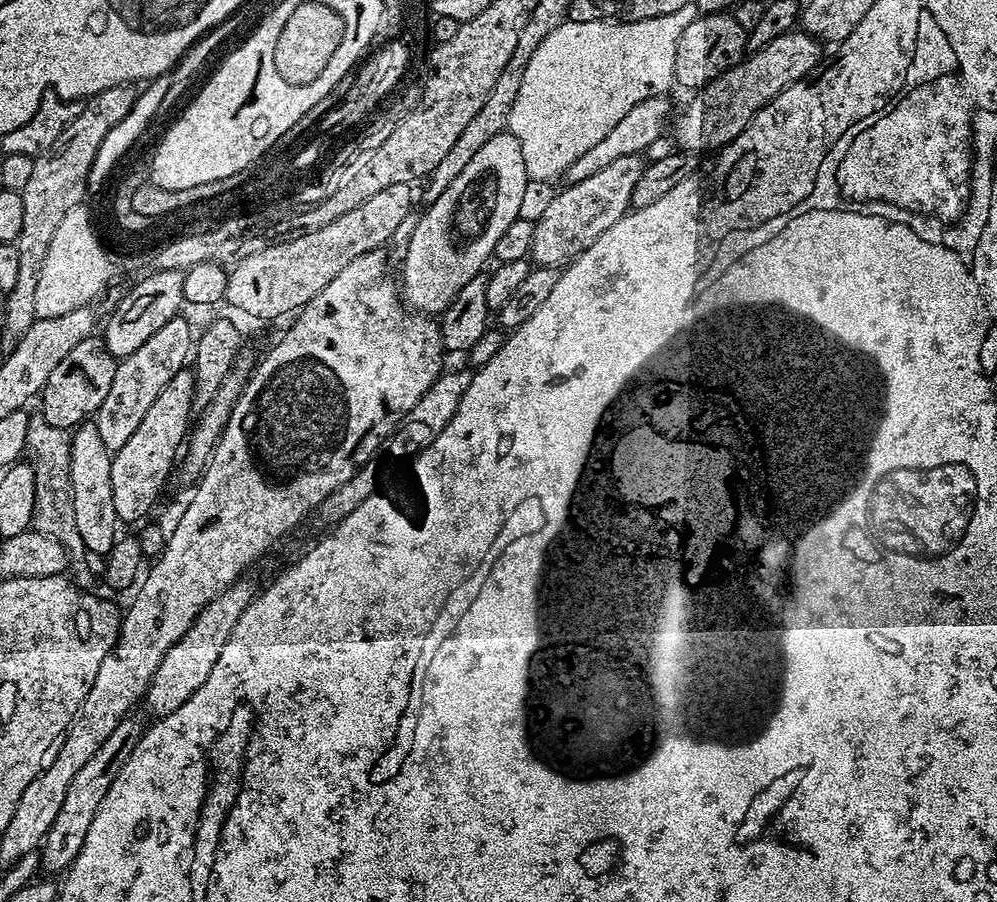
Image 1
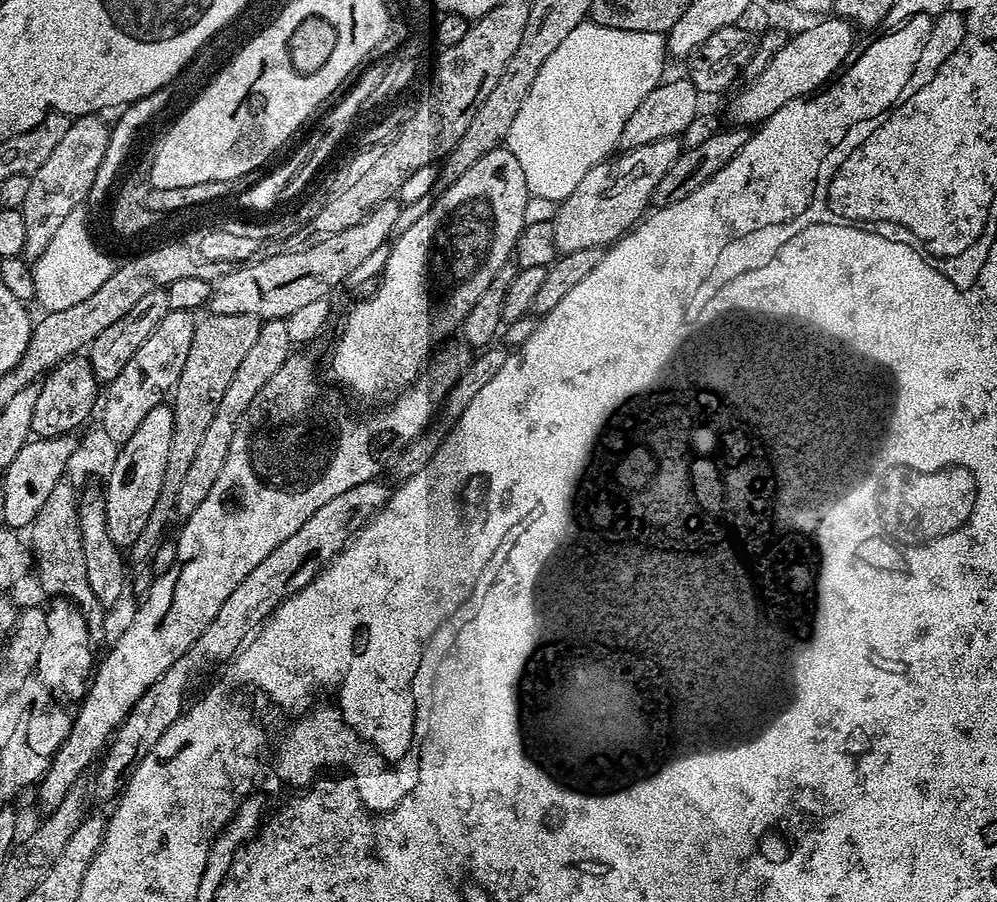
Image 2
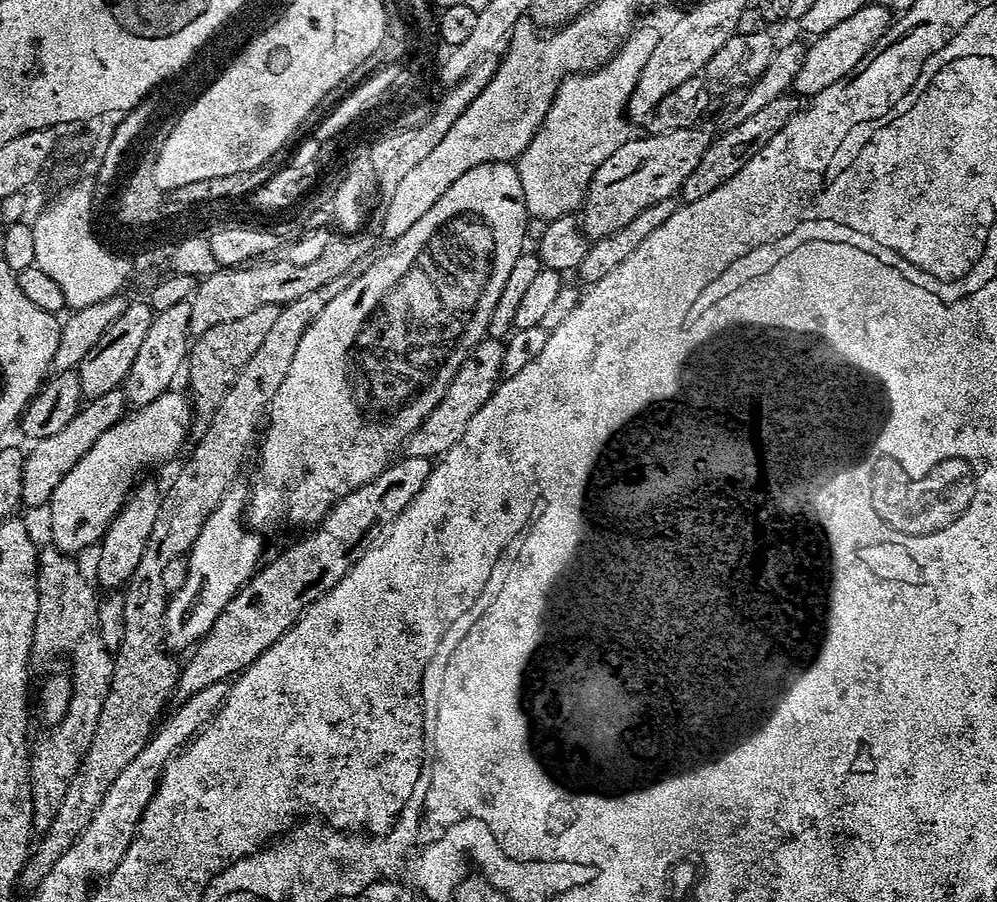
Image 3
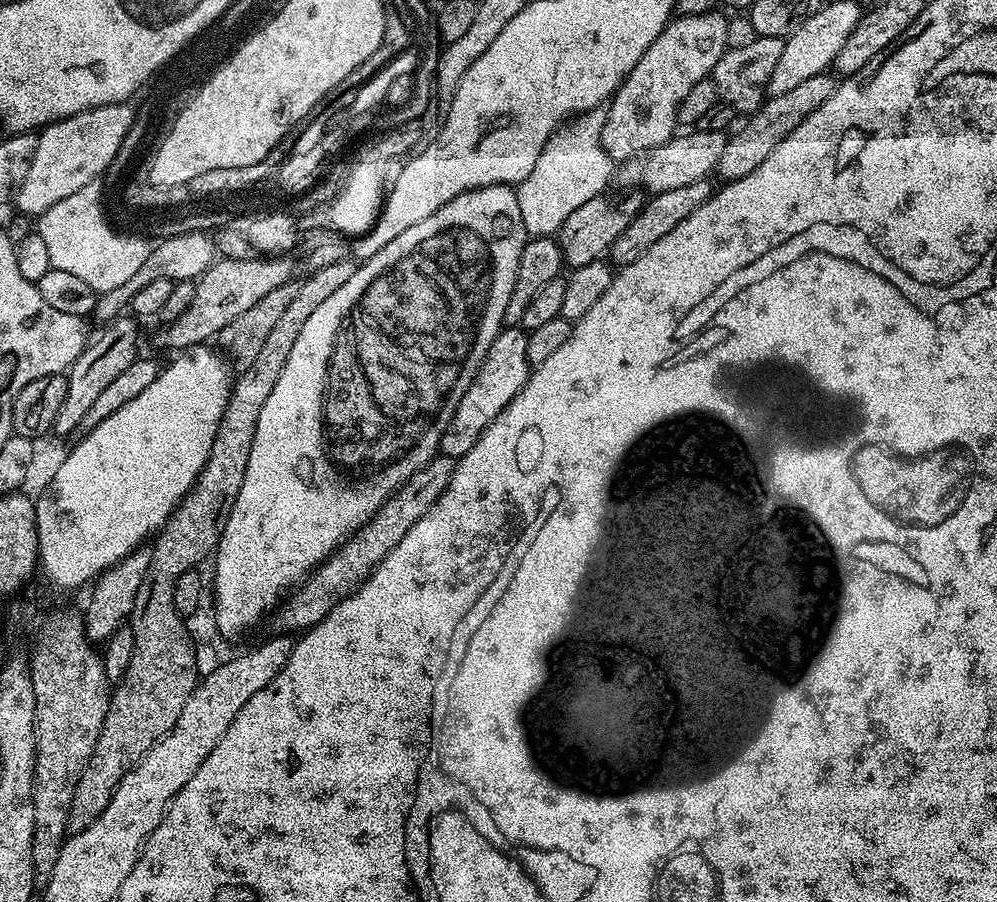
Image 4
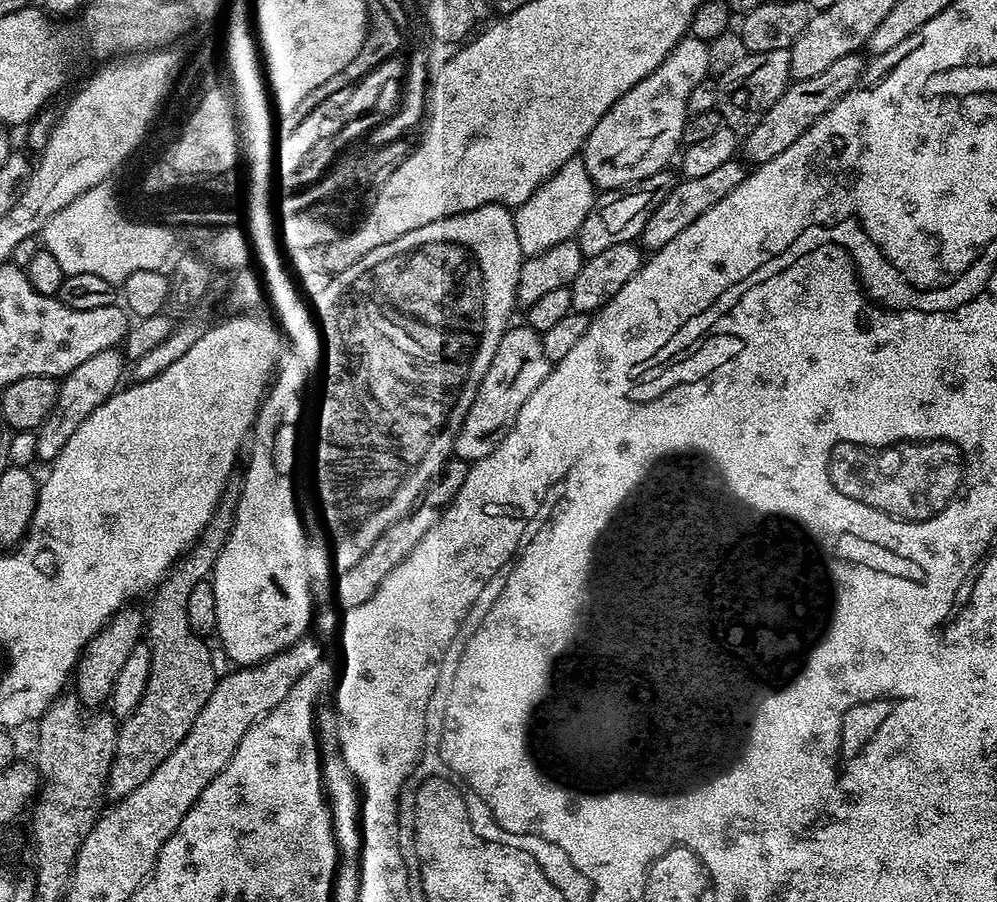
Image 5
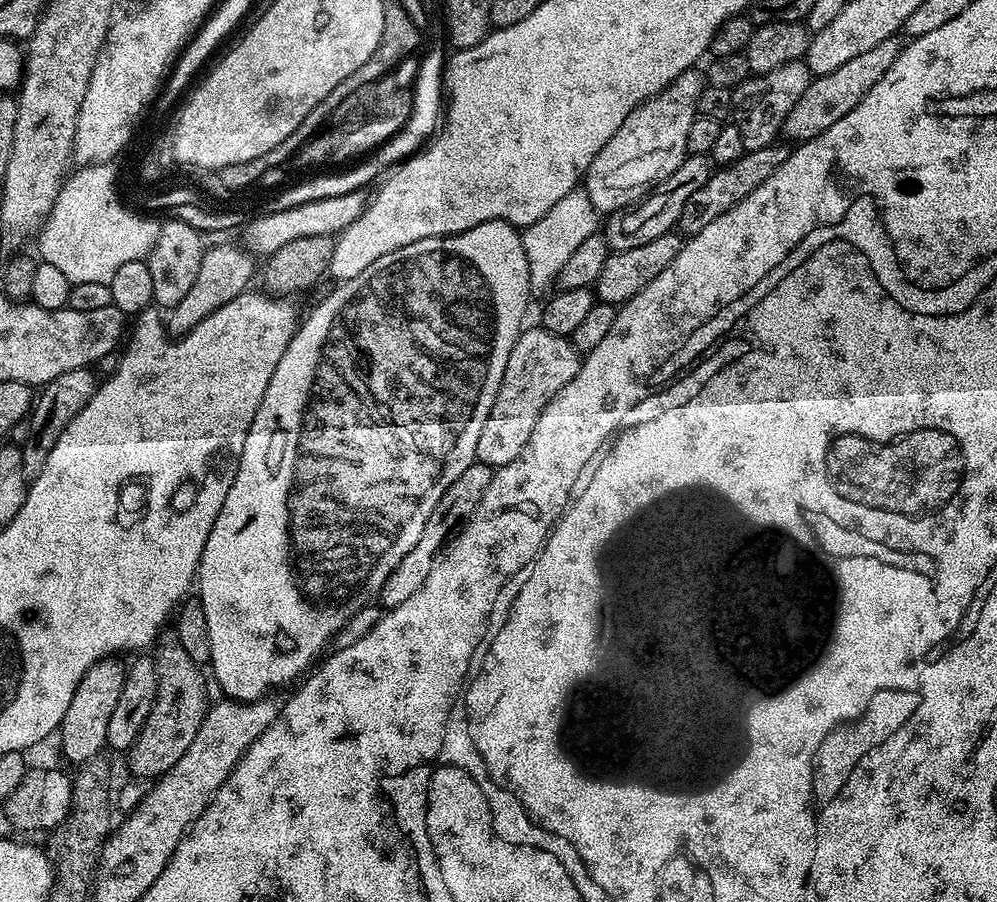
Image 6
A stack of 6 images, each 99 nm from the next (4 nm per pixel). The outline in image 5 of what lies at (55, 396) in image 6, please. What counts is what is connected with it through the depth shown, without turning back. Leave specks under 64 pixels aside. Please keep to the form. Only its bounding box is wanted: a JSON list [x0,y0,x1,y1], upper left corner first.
[35,348,125,462]

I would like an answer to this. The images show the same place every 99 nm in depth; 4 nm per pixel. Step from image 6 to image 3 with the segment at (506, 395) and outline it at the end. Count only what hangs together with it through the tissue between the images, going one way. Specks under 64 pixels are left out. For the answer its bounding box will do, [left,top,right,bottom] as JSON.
[402,338,505,458]

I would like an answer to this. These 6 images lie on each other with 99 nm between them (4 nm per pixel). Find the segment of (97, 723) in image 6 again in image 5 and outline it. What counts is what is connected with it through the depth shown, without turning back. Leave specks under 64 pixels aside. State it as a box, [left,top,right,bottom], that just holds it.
[74,606,146,710]

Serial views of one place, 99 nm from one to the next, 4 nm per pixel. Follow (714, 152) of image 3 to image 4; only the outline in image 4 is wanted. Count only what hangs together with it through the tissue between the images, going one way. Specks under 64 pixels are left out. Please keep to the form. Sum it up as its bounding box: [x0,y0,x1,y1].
[718,74,837,181]

